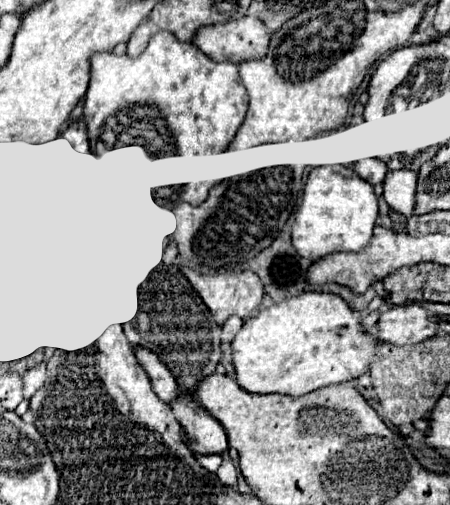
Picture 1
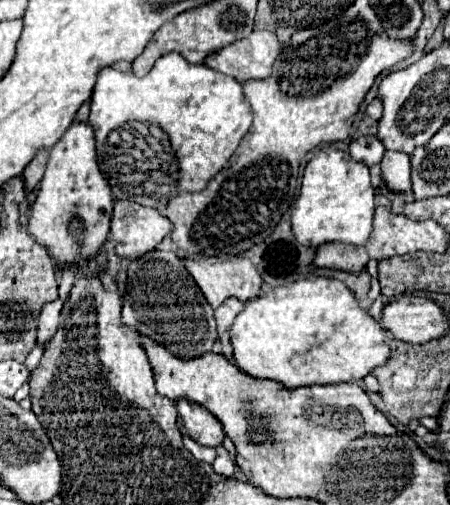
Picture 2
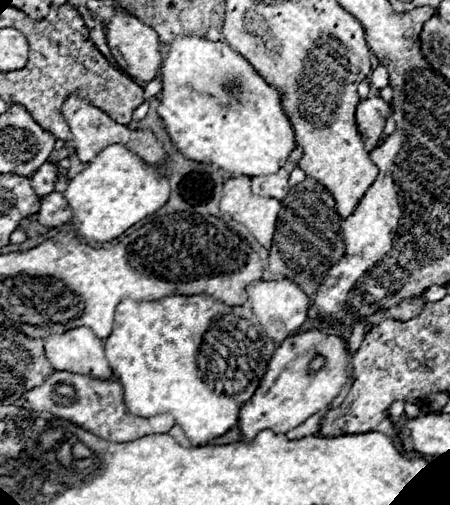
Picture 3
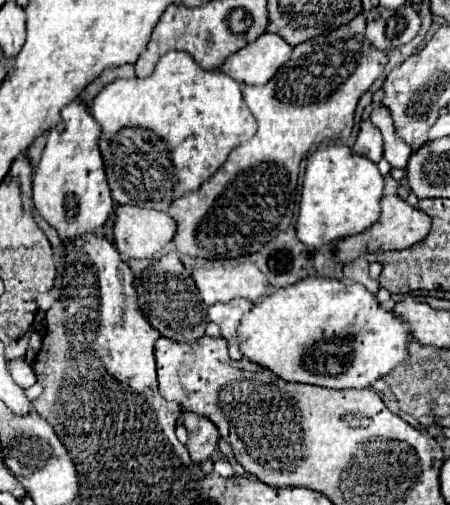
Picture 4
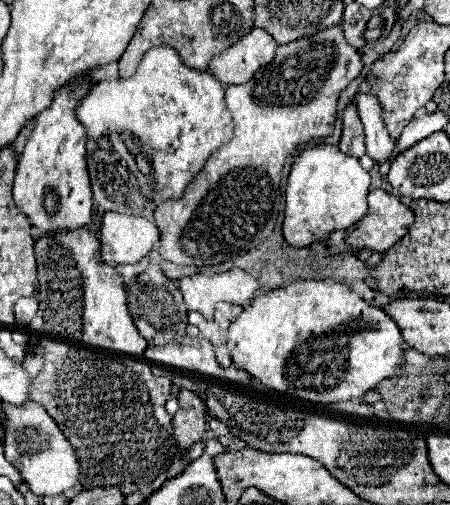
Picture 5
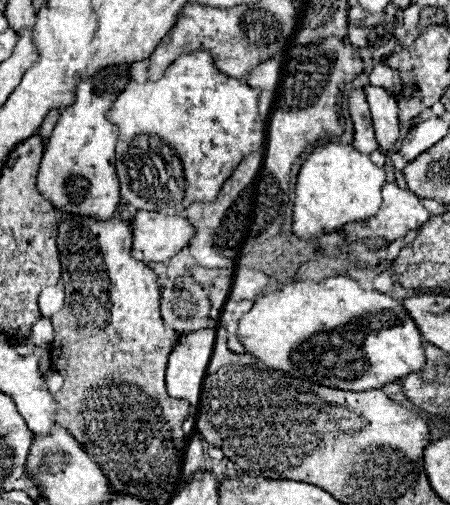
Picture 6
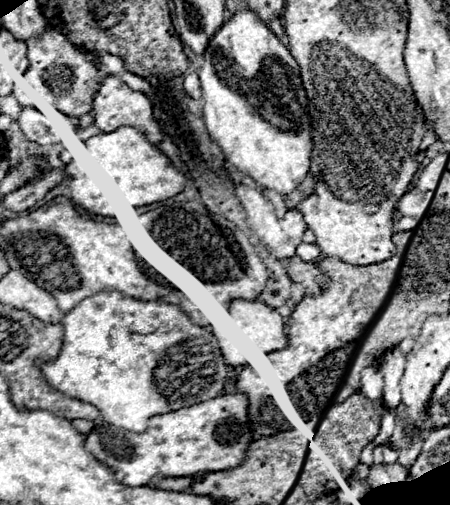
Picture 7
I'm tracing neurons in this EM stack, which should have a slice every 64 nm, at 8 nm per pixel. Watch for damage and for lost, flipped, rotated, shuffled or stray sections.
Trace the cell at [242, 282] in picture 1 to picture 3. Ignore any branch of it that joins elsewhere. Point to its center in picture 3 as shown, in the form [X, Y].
[239, 201]

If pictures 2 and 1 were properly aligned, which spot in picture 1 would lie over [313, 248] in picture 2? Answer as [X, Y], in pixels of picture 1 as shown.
[317, 260]

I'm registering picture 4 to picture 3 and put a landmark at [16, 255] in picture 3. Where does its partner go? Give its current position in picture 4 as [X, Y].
[365, 87]

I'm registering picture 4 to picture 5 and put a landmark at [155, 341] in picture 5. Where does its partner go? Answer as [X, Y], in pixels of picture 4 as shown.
[172, 334]

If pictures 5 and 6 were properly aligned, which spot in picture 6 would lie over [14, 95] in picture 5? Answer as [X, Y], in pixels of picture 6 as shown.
[39, 96]

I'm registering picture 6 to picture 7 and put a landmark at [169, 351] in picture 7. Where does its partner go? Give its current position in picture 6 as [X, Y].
[180, 167]

